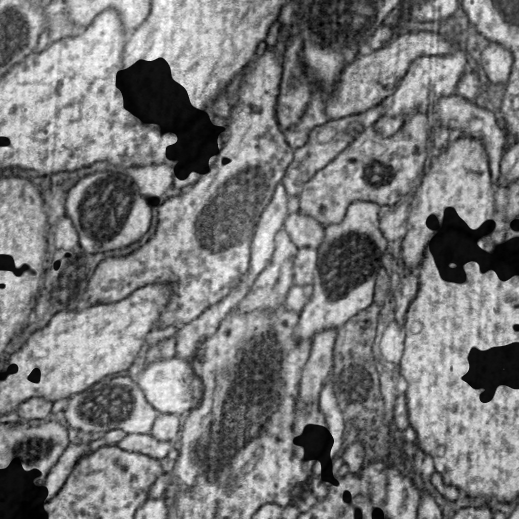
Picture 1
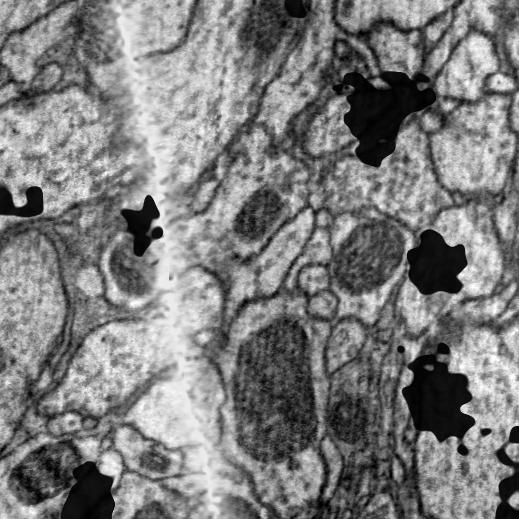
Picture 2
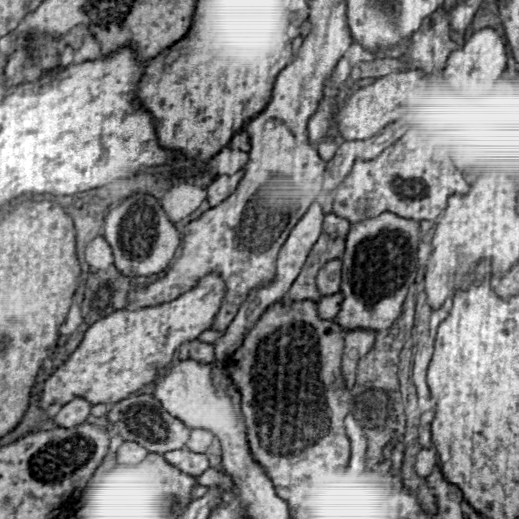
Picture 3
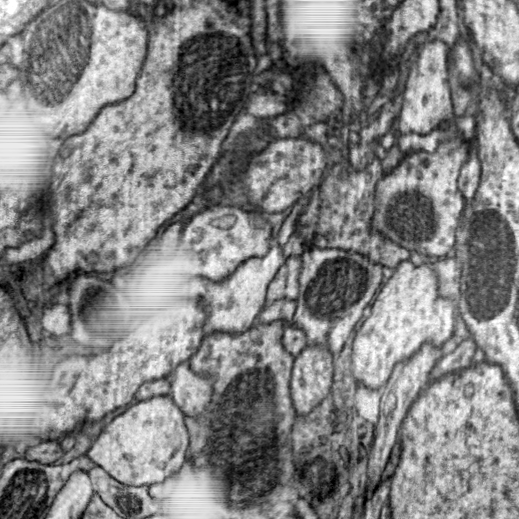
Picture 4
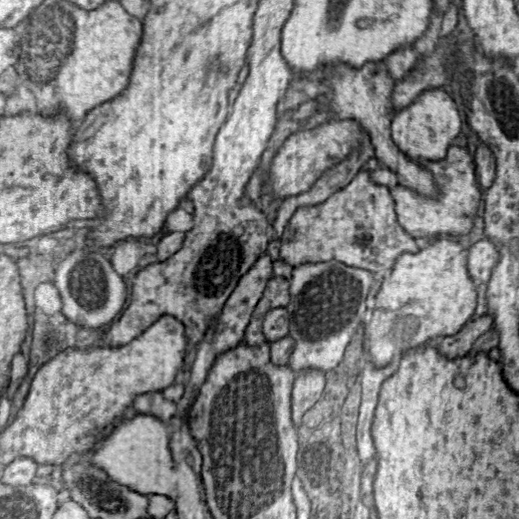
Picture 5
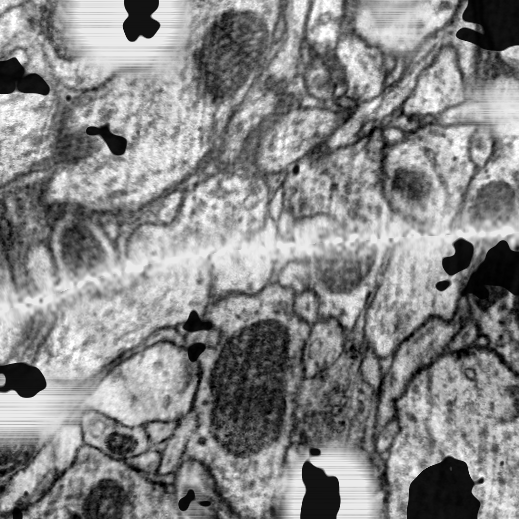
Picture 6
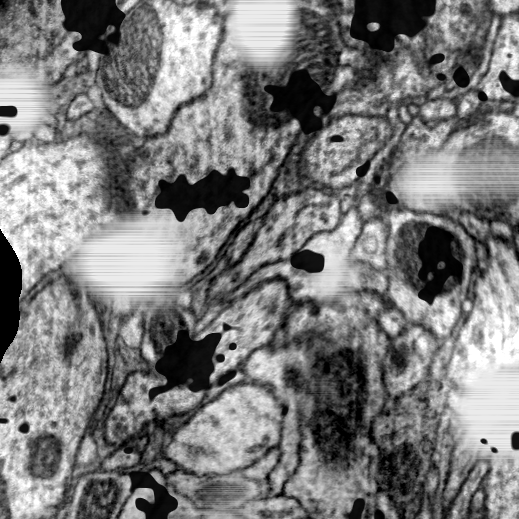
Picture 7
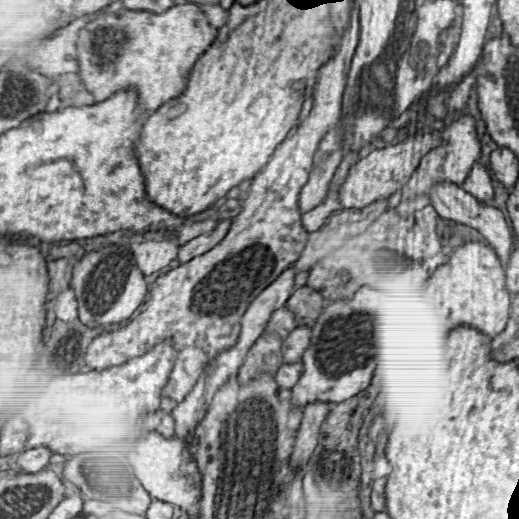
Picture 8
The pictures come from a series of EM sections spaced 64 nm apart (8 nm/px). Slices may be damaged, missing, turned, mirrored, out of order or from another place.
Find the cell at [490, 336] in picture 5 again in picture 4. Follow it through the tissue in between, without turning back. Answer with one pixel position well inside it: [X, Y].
[462, 357]

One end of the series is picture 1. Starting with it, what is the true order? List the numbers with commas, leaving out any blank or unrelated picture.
1, 8, 3, 5, 2, 6, 4, 7

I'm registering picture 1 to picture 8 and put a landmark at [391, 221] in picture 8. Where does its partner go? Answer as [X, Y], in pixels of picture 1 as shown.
[377, 131]

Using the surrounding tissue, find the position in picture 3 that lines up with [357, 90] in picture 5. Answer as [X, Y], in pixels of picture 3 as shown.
[414, 44]

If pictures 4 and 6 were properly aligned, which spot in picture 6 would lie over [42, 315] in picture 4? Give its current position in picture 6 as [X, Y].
[27, 262]

